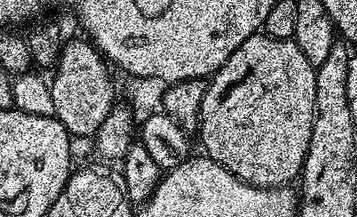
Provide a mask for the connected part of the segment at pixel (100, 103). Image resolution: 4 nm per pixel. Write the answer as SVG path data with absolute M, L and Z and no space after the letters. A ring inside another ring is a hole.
M84 38L65 39L64 48L50 76L50 87L54 98L52 115L58 122L62 122L62 126L66 126L69 136L95 137L106 114L110 114L110 110L117 103L116 88L112 85L112 76L108 71L109 65L95 44Z

